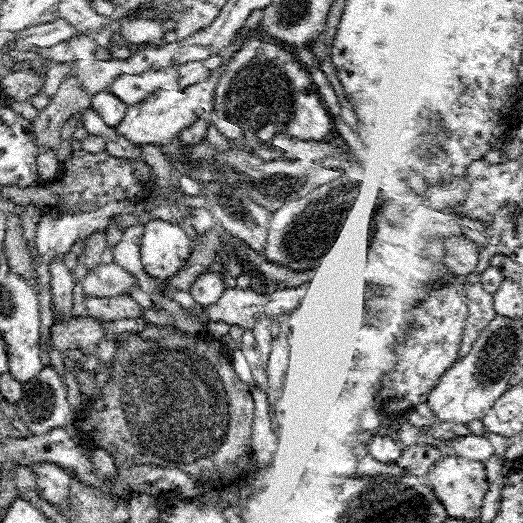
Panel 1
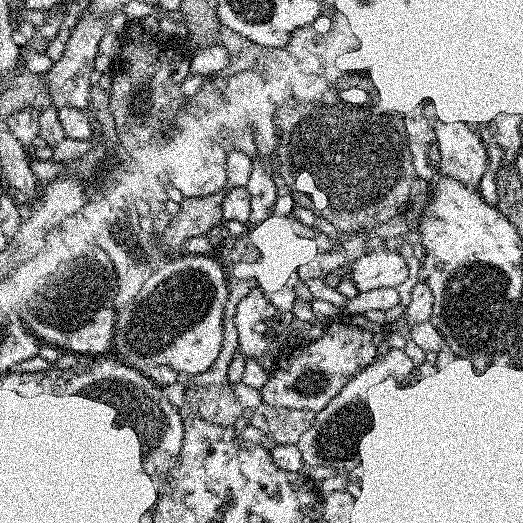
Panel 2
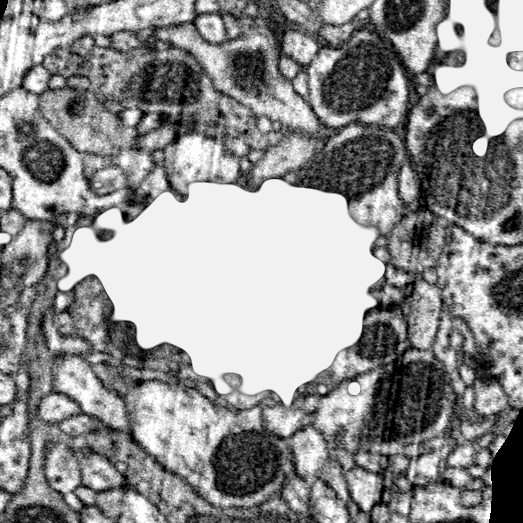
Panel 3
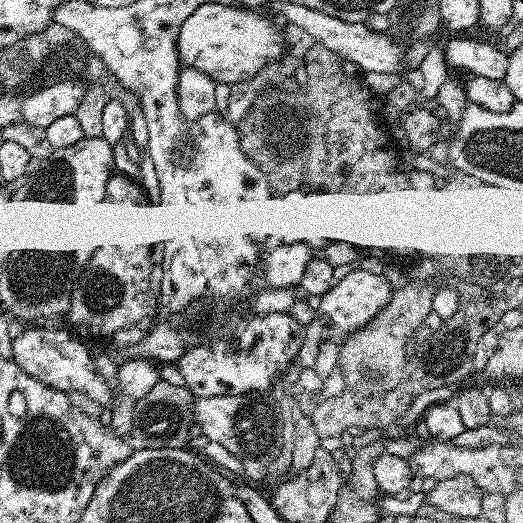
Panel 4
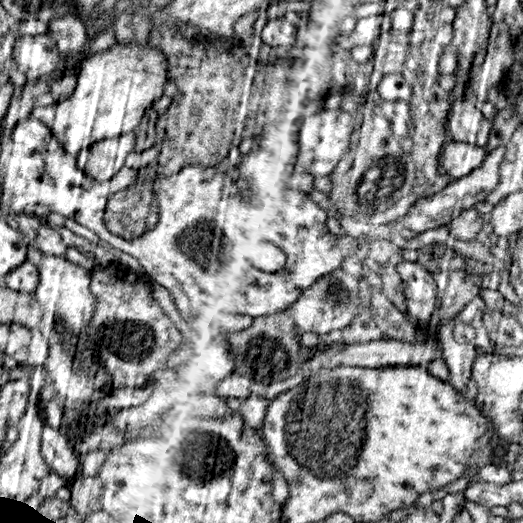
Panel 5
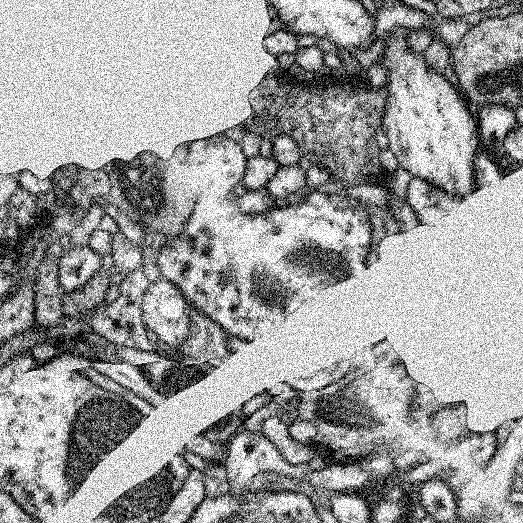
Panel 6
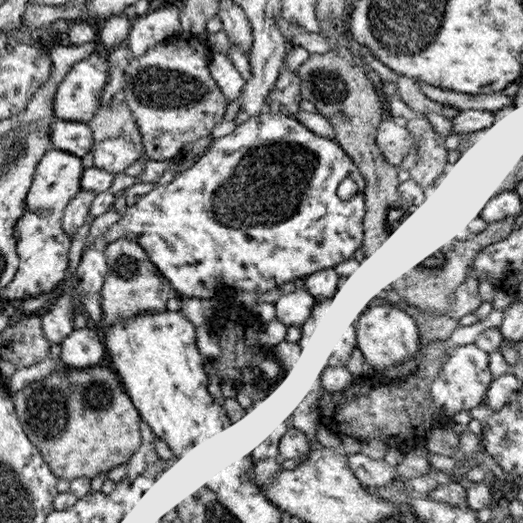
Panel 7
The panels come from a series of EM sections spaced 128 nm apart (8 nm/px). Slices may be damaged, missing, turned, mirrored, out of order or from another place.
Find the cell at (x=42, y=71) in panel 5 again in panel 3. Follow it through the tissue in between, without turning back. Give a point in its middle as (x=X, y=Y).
(x=62, y=472)

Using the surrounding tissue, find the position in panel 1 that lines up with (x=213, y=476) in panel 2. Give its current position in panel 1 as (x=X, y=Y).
(x=495, y=233)

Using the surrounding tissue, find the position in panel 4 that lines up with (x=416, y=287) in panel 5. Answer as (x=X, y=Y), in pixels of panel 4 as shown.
(x=315, y=481)

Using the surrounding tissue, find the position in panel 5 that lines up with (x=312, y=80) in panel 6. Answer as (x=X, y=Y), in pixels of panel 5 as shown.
(x=255, y=51)

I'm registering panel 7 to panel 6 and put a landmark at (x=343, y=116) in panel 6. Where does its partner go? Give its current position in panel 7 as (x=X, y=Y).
(x=249, y=366)

